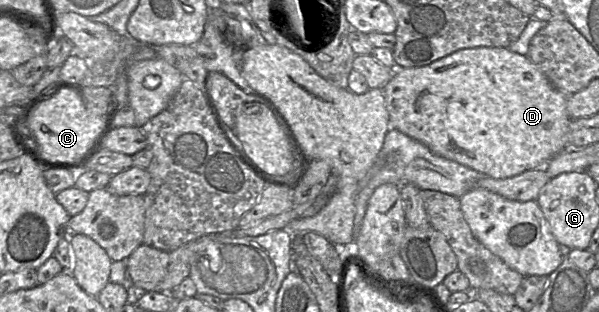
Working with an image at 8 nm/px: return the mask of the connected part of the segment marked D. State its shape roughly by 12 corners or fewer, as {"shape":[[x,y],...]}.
{"shape":[[509,47],[397,68],[391,128],[495,179],[571,149]]}

